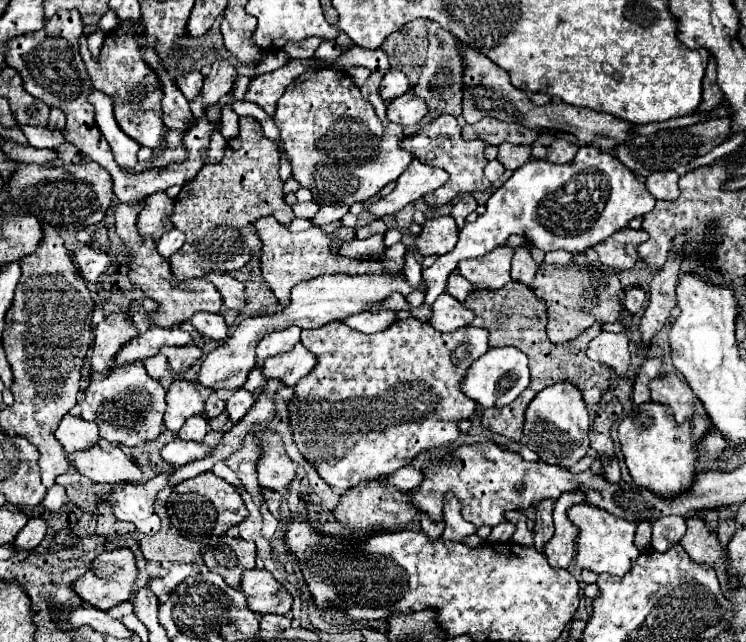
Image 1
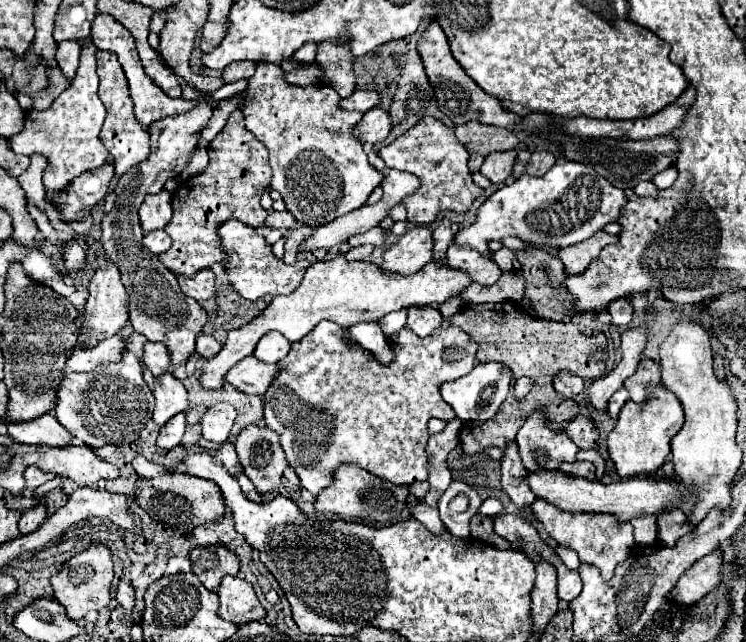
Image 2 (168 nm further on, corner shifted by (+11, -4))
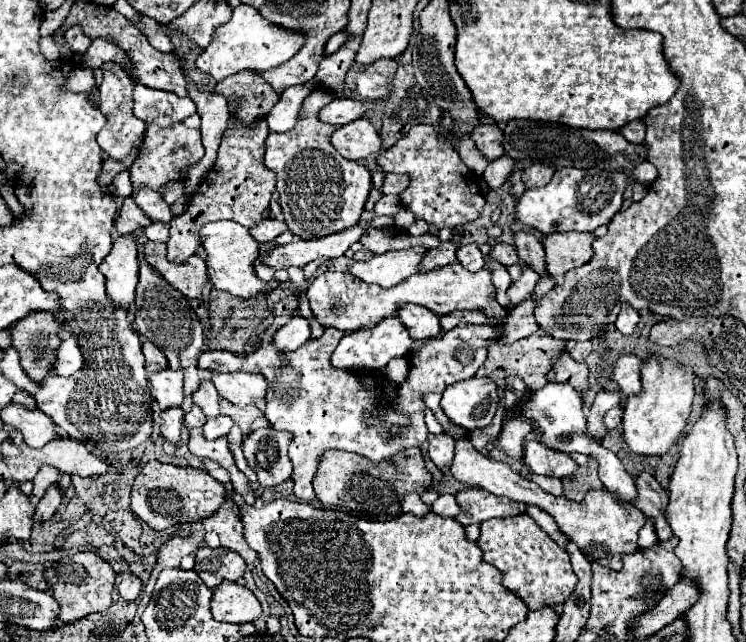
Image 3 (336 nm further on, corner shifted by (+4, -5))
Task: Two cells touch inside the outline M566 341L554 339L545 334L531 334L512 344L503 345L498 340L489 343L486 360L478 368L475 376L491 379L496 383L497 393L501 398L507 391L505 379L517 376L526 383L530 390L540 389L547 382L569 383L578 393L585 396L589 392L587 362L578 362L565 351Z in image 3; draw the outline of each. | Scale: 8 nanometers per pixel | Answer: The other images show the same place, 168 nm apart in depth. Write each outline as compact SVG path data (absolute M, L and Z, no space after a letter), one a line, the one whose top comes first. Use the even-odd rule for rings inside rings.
M531 334L512 344L503 345L498 340L489 343L486 360L478 368L475 376L491 379L496 383L497 393L501 398L507 391L505 379L517 376L526 383L530 390L540 389L547 384L545 373L551 369L553 362L557 361L562 352L565 352L566 341L554 339L545 334Z
M562 352L550 370L545 373L547 382L569 383L578 393L585 396L589 392L587 362L578 362L568 352Z

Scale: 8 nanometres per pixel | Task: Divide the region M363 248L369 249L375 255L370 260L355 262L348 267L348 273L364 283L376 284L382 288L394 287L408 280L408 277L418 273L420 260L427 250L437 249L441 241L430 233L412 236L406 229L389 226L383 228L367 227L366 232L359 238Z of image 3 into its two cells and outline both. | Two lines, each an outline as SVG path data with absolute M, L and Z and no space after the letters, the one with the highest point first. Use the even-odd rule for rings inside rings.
M389 226L383 228L367 227L366 232L359 238L363 248L369 249L375 255L386 253L390 250L405 250L411 247L422 246L424 249L437 249L441 241L430 233L412 236L406 229Z
M422 246L390 250L373 255L370 260L352 263L347 272L364 283L376 284L382 288L394 287L418 273L420 260L425 253L427 249Z

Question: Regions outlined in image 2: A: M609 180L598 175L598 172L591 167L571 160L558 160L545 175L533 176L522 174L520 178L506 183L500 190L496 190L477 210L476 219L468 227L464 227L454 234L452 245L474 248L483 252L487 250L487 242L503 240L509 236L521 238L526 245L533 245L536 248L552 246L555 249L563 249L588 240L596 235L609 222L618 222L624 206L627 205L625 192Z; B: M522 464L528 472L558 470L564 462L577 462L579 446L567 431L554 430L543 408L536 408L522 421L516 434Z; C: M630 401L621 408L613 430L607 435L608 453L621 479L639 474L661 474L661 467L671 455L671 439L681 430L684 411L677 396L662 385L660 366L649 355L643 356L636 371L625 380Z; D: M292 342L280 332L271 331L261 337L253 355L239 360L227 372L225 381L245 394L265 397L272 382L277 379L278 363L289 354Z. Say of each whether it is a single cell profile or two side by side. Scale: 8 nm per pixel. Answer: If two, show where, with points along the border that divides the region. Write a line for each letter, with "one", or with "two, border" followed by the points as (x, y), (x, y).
A: one
B: one
C: two, border (661, 385), (652, 387), (649, 390), (650, 397), (646, 400), (630, 401)
D: two, border (253, 355), (262, 361), (277, 364)

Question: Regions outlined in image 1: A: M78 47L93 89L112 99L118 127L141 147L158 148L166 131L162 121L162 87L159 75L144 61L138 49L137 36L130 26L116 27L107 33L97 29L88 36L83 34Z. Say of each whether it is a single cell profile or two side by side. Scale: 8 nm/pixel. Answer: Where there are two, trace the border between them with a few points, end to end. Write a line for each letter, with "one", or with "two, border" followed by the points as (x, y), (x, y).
A: two, border (107, 33), (97, 58), (88, 51), (87, 36)

